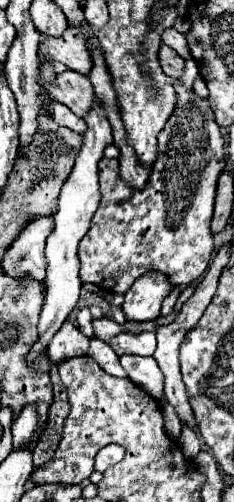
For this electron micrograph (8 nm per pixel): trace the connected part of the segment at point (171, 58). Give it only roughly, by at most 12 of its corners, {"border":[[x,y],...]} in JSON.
{"border":[[167,45],[159,51],[161,67],[171,77],[181,77],[185,61]]}

